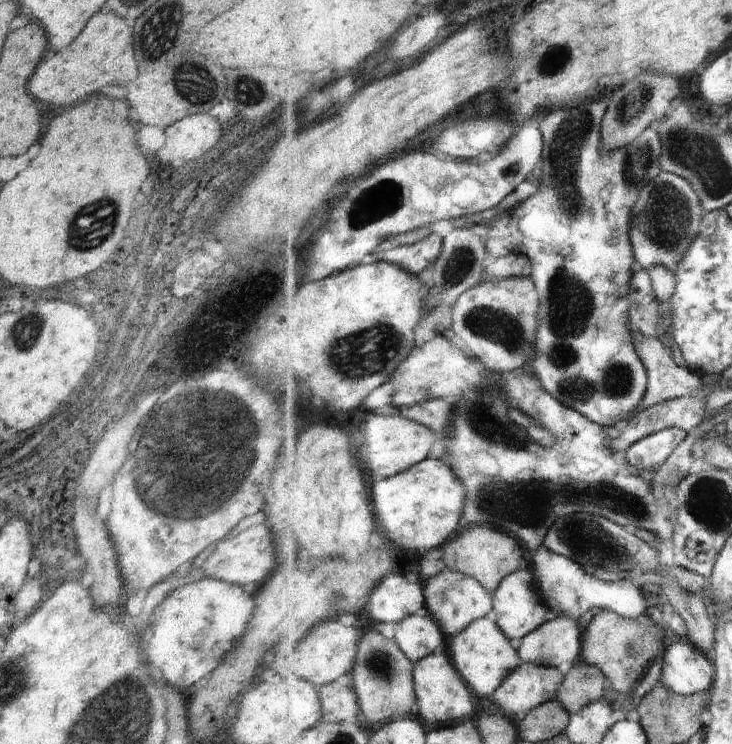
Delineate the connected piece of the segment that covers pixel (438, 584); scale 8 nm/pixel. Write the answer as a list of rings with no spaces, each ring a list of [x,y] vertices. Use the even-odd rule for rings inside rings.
[[[446,570],[438,576],[425,581],[427,608],[439,623],[444,633],[457,637],[462,630],[469,628],[478,619],[494,615],[494,593],[490,592],[482,582],[458,571]]]

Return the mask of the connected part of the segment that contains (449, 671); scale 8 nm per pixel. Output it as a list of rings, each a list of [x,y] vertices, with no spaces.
[[[442,651],[431,654],[415,665],[416,690],[419,702],[421,703],[420,716],[424,721],[432,724],[455,724],[468,720],[474,712],[476,706],[472,702],[472,692],[468,690],[468,684],[464,684],[464,676],[454,668],[448,652],[442,654]]]

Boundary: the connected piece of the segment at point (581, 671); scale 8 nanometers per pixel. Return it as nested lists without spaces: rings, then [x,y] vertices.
[[[580,659],[566,669],[565,684],[558,692],[557,699],[573,715],[585,706],[603,700],[604,690],[610,685],[607,674],[600,666],[588,664]]]

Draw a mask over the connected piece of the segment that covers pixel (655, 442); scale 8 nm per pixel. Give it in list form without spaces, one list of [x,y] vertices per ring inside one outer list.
[[[669,428],[656,432],[640,442],[636,442],[626,453],[627,460],[639,470],[654,470],[664,464],[680,446],[689,432],[681,428]]]

